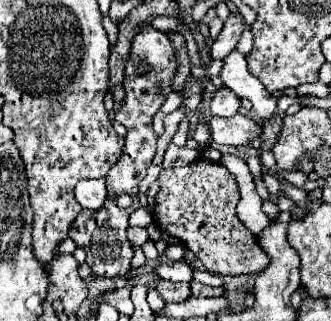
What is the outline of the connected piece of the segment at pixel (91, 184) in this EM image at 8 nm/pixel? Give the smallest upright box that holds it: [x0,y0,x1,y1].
[75,179,107,209]

